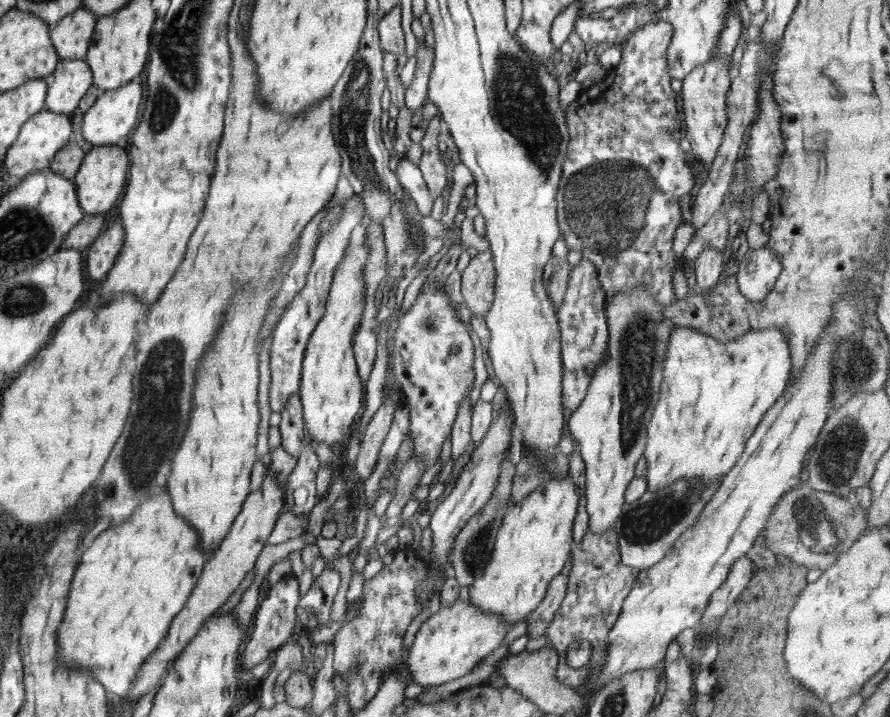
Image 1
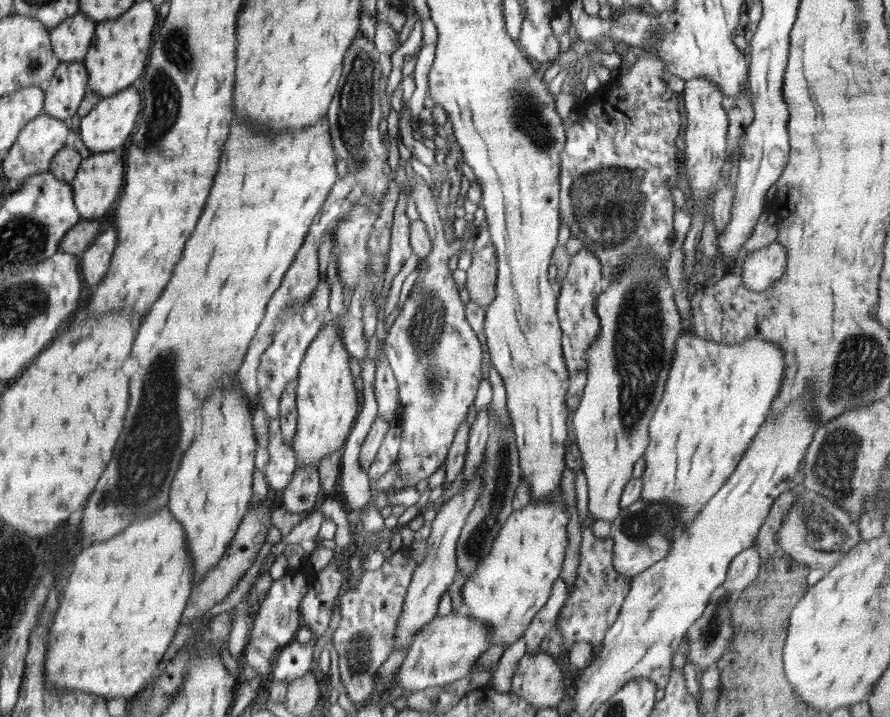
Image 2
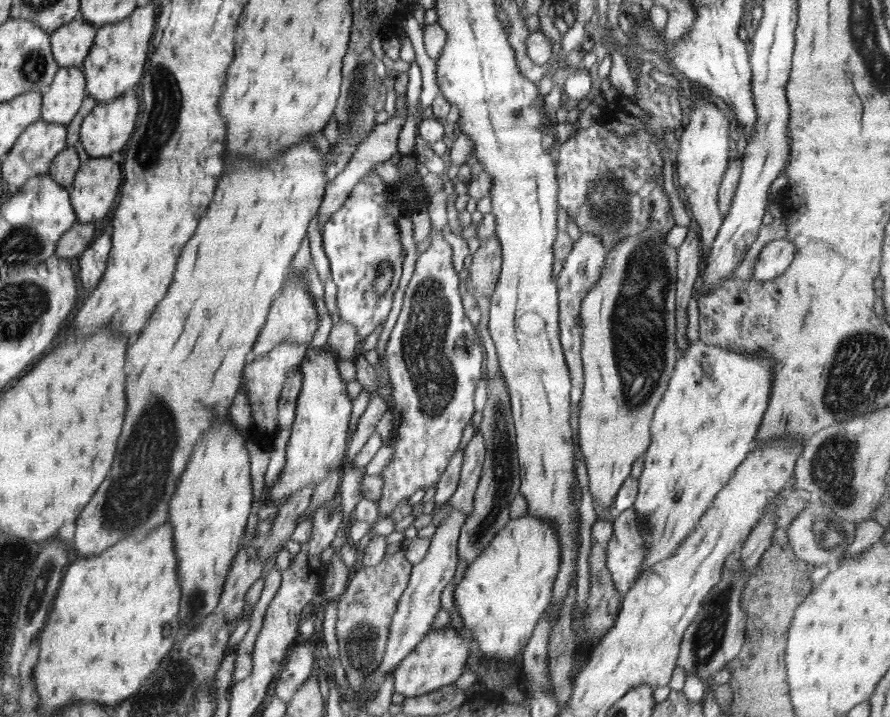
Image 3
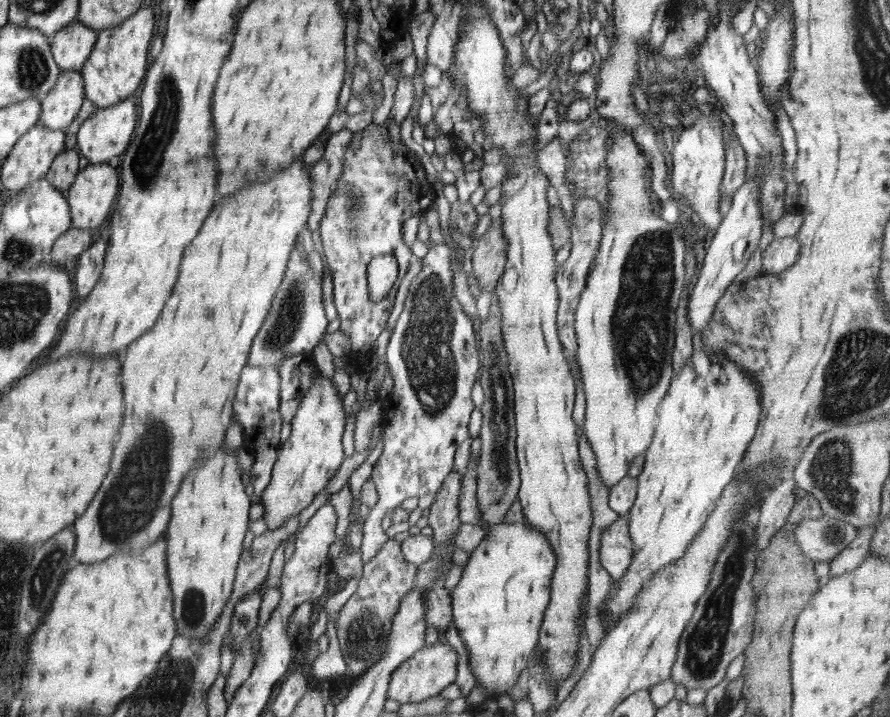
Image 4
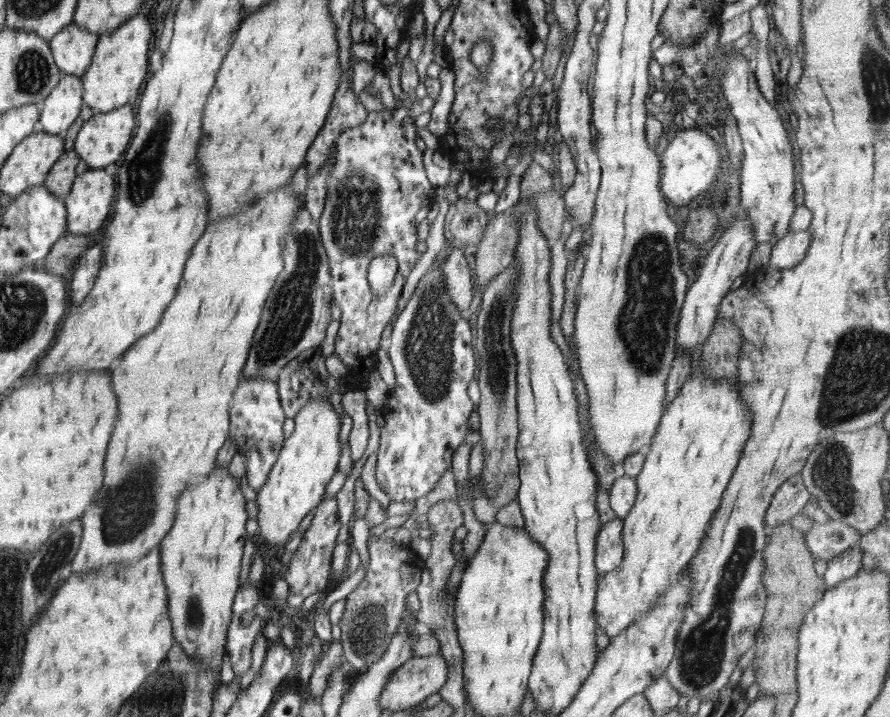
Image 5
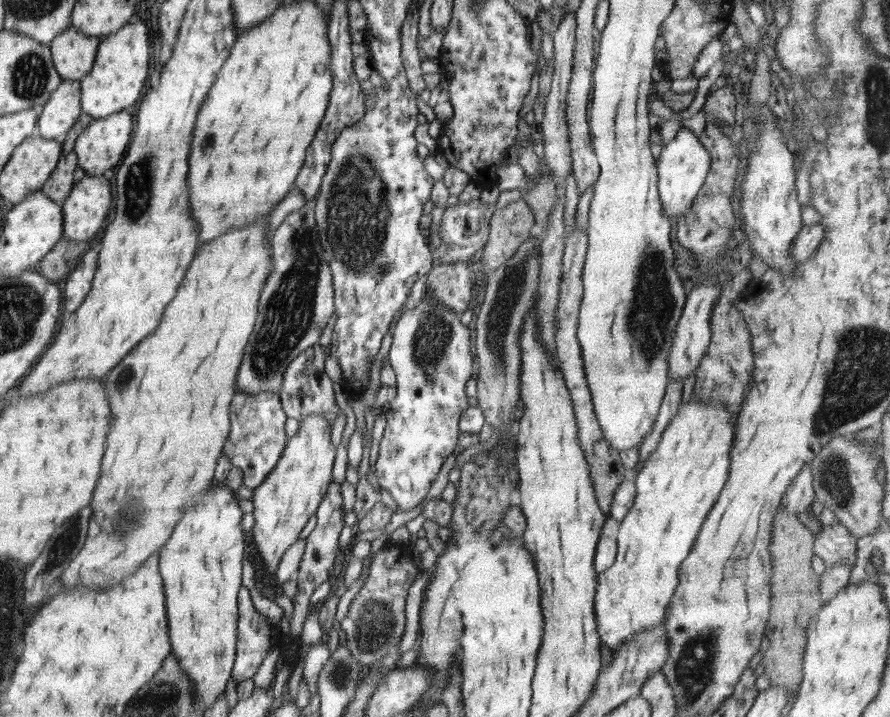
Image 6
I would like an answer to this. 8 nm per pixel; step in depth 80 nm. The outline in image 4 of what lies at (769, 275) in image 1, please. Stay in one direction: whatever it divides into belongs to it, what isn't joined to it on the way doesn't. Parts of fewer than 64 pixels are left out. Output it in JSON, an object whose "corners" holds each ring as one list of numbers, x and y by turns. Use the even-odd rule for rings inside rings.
{"corners":[[795,236,774,238,761,253,762,276,778,274,790,268,800,252,800,241]]}

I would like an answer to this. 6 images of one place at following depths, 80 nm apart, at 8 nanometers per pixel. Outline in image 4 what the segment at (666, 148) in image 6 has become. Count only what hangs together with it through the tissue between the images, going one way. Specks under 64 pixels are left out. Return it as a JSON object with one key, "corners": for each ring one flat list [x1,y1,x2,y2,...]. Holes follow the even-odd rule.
{"corners":[[698,113,697,120,690,126,690,129,684,129,678,140,674,143,674,149,672,149,672,186,673,192,676,194,682,194,686,198,687,202,693,206,696,214,701,218,704,226,708,230,716,230,723,219,720,212,721,204,721,180,725,173,726,162,726,139,722,135,722,120,718,116,704,115]]}

